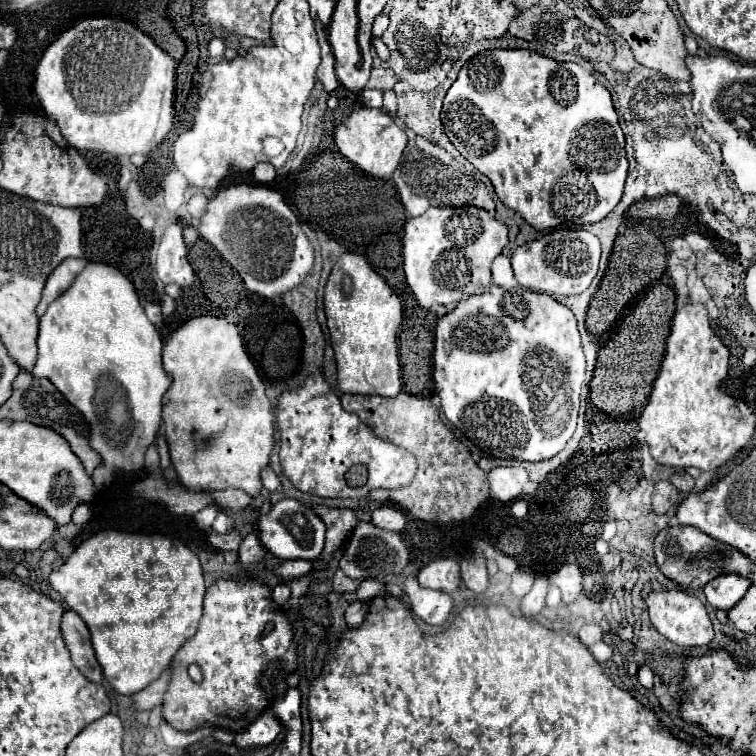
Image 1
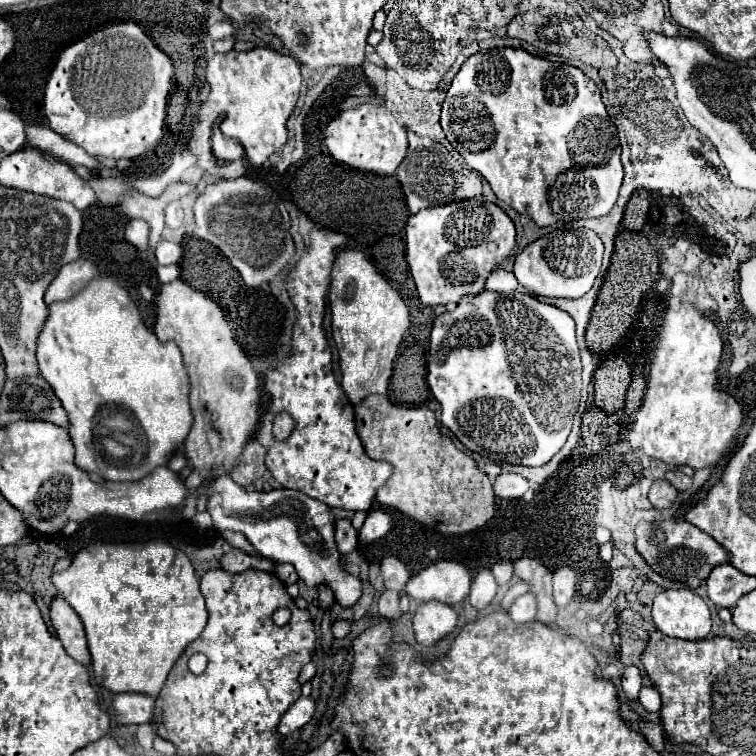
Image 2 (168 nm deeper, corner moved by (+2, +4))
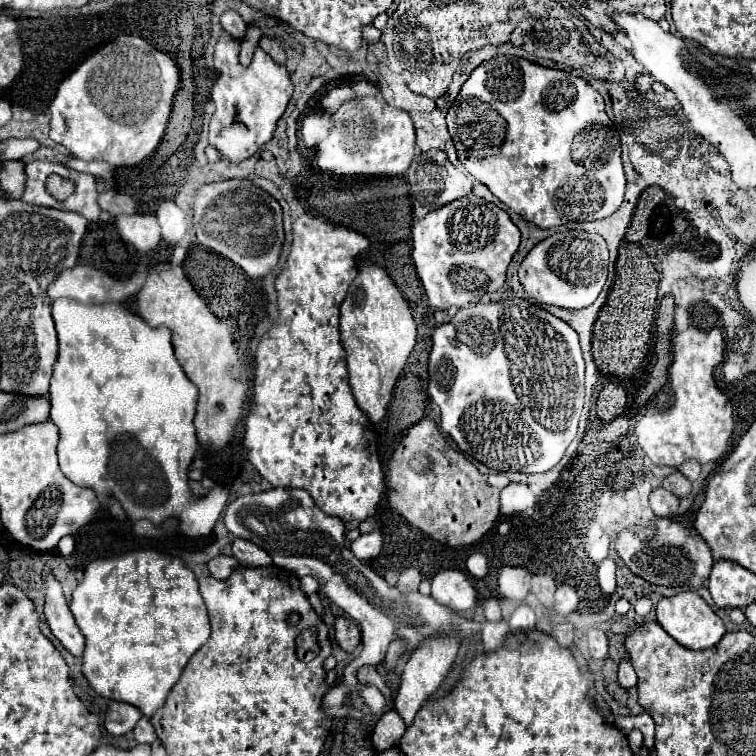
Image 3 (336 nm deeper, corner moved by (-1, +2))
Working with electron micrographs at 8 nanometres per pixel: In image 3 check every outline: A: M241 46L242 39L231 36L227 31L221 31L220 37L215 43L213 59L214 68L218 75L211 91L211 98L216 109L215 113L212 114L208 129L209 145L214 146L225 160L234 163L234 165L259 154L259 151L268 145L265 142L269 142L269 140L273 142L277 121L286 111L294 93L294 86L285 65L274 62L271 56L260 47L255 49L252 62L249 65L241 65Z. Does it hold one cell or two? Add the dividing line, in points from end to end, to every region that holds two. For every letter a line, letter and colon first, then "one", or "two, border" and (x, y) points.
A: one

